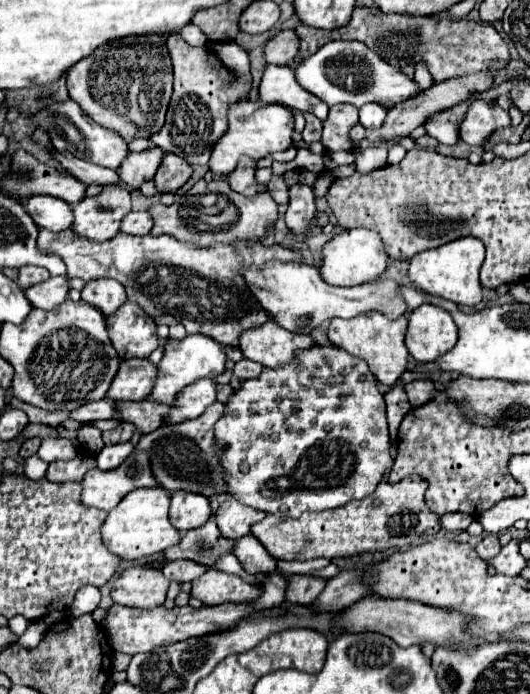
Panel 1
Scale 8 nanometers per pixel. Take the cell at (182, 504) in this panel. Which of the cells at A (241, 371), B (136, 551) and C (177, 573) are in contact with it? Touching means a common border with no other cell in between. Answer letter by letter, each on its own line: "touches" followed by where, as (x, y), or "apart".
A: apart
B: touches (169, 518)
C: apart

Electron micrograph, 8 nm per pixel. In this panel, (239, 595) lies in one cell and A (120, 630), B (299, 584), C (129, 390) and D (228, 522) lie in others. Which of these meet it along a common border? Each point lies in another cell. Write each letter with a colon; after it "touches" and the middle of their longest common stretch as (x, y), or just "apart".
A: touches (236, 602)
B: apart
C: apart
D: apart

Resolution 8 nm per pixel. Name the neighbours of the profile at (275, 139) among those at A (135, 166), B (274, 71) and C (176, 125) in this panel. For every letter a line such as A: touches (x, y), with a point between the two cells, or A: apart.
A: apart
B: touches (277, 104)
C: touches (224, 131)

